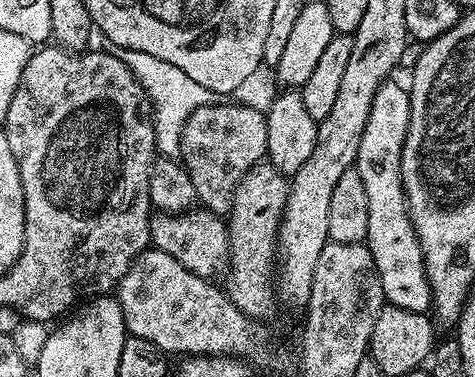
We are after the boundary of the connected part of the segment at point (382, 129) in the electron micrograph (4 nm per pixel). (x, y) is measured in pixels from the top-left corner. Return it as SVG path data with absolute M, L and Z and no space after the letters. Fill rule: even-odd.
M395 80L381 83L365 132L361 132L361 146L357 148L354 170L365 180L365 196L369 196L369 232L365 245L373 256L379 273L384 299L397 308L427 314L432 309L431 285L423 271L423 253L419 237L407 211L407 201L401 180L401 148L409 132L411 96L406 85L398 86Z

